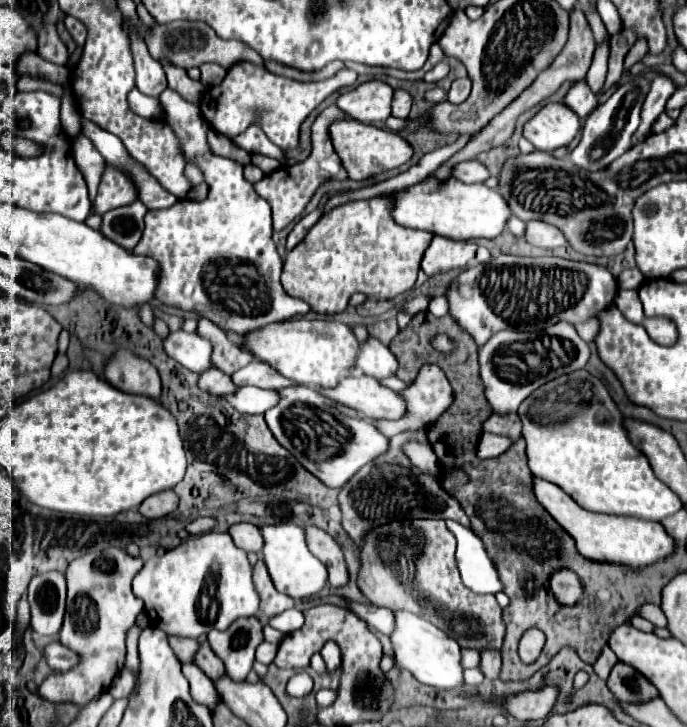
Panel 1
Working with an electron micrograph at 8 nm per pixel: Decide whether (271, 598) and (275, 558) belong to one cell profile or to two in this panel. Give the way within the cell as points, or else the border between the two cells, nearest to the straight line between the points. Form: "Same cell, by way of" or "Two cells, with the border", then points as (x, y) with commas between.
Two cells, with the border (260, 554), (263, 555), (276, 590), (291, 596), (297, 605)

